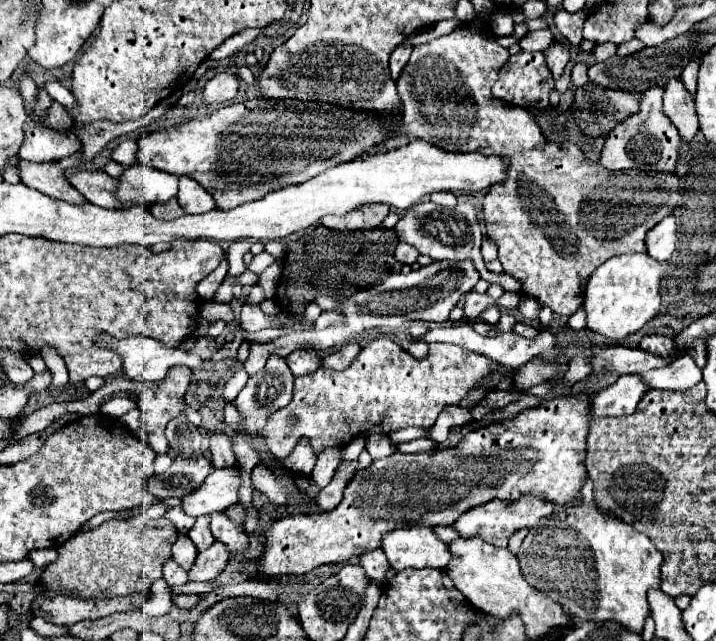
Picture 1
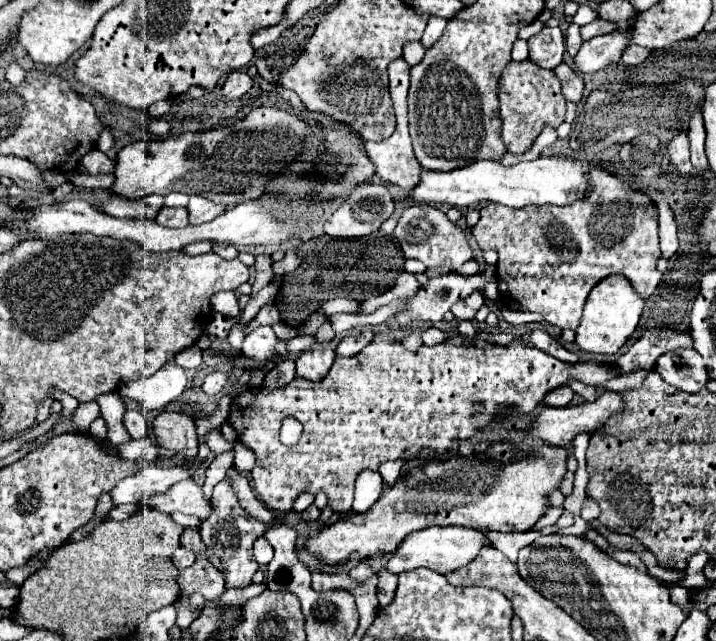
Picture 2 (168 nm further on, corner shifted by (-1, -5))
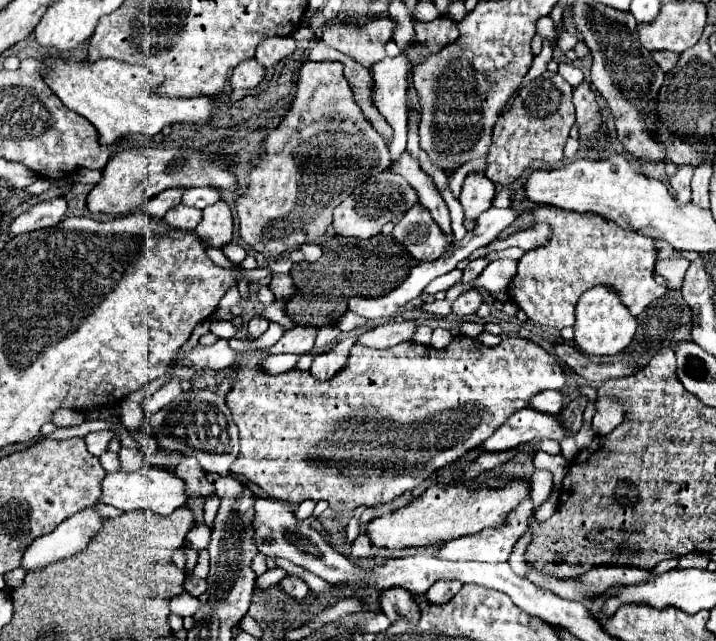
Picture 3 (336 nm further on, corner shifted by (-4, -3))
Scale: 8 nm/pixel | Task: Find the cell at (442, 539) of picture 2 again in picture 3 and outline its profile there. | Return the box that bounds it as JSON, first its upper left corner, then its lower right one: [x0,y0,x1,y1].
[436,498,534,562]

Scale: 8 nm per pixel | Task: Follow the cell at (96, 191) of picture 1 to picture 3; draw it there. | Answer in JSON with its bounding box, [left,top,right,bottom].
[140,188,186,218]

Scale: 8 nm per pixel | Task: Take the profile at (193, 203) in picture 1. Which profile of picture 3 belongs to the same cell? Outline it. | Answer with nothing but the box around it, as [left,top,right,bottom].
[194,200,234,248]

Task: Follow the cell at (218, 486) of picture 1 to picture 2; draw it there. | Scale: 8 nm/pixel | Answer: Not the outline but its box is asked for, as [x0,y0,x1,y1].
[141,480,213,520]

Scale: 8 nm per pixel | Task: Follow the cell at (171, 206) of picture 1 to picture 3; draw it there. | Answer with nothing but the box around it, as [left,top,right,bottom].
[164,204,202,232]

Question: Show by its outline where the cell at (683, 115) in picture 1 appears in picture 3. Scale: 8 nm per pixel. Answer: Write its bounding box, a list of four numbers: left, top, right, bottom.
[670,166,692,206]

